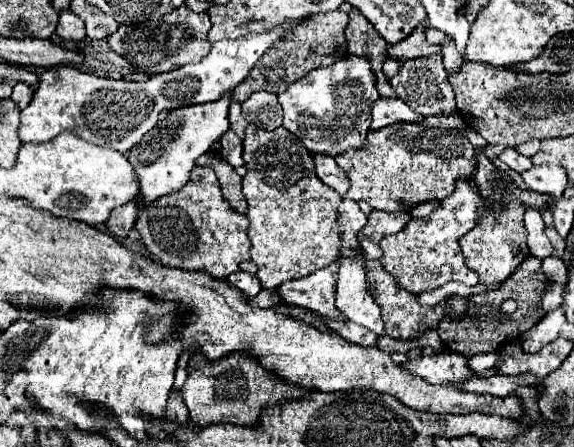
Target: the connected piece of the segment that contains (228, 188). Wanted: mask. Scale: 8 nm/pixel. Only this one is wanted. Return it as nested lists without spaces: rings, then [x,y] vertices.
[[[211,154],[211,156],[201,156],[197,160],[199,166],[209,166],[213,168],[213,172],[217,174],[219,178],[219,184],[221,184],[221,192],[223,192],[223,198],[231,204],[231,208],[239,214],[245,214],[247,212],[247,204],[243,200],[243,192],[241,192],[241,176],[233,170],[233,166],[223,160],[217,154]]]

